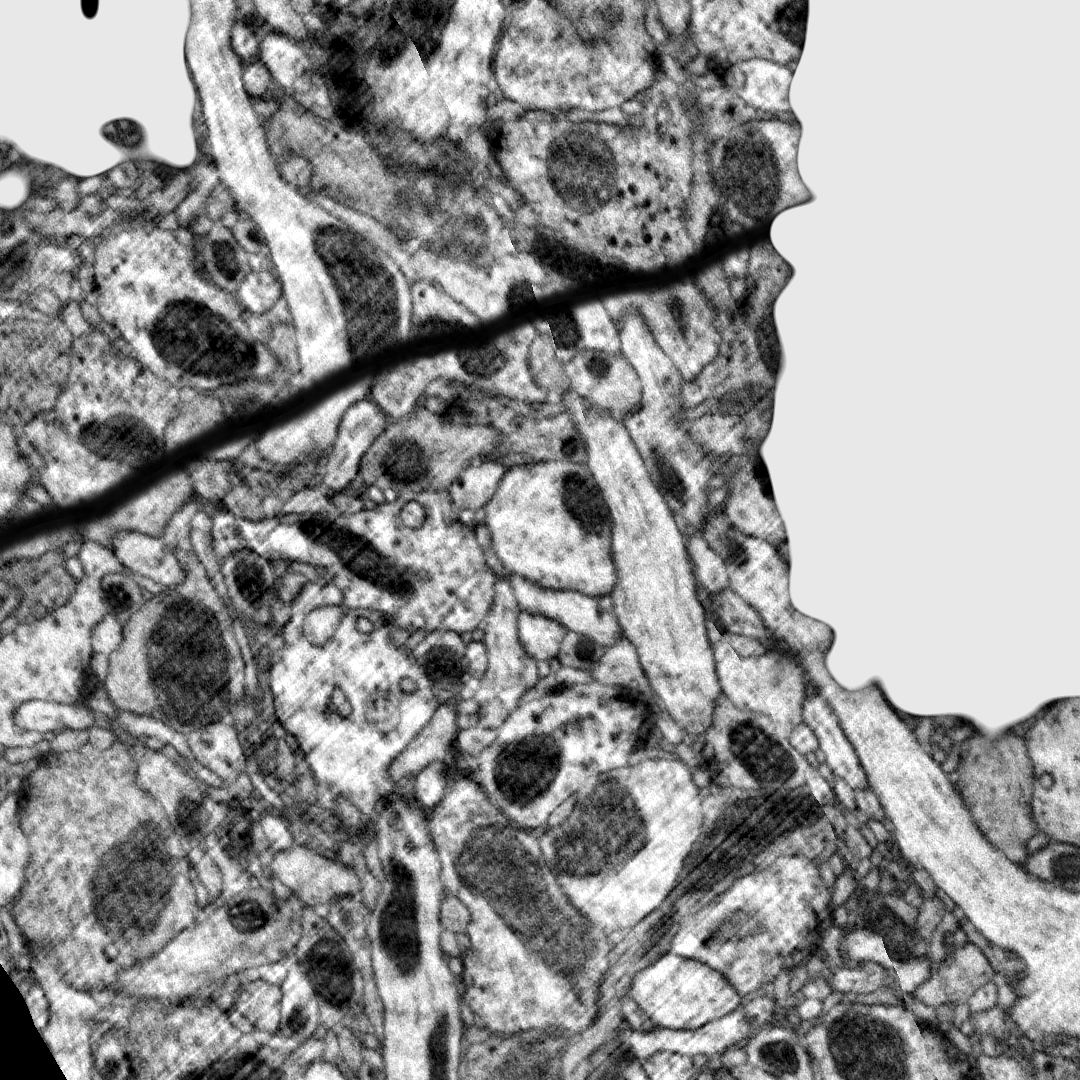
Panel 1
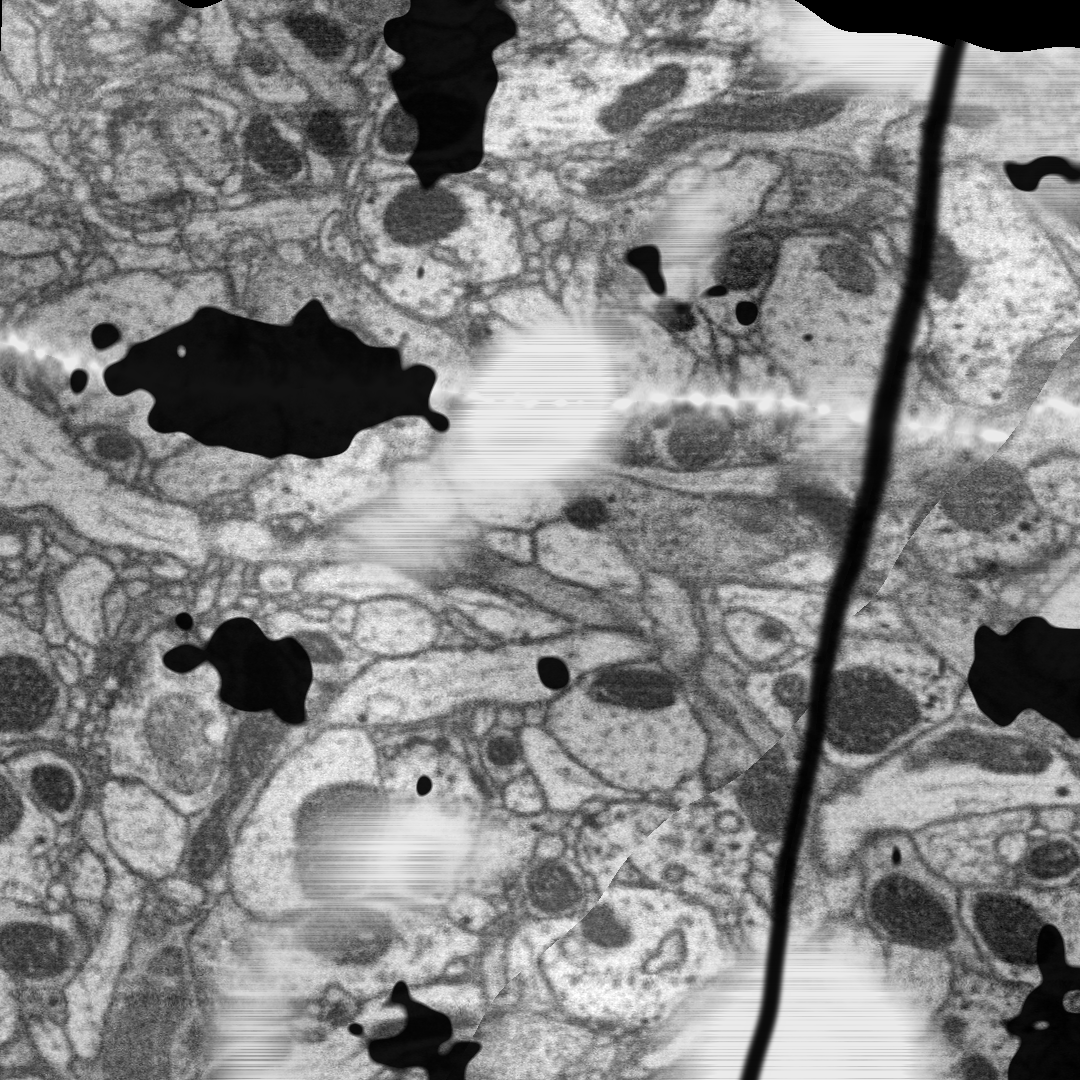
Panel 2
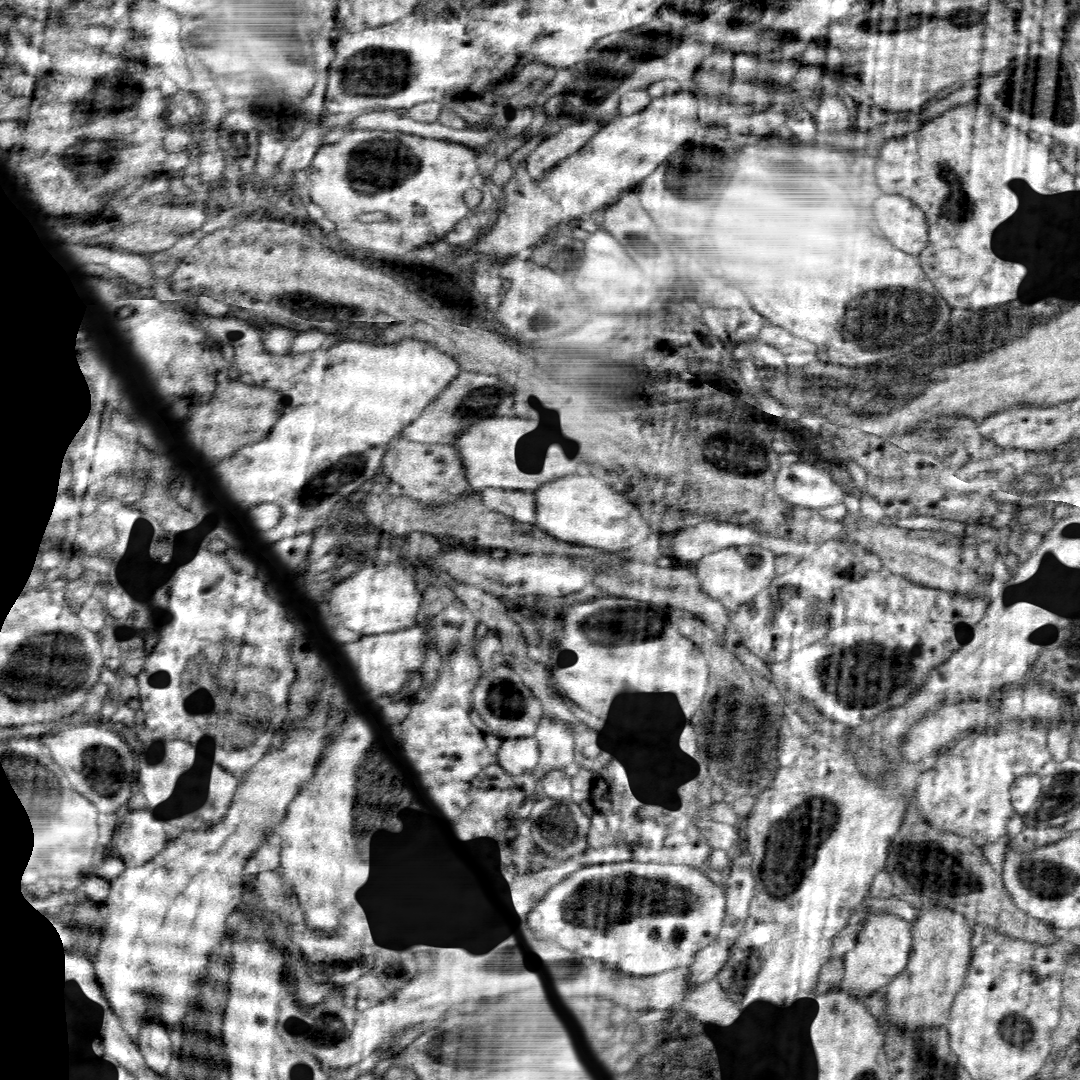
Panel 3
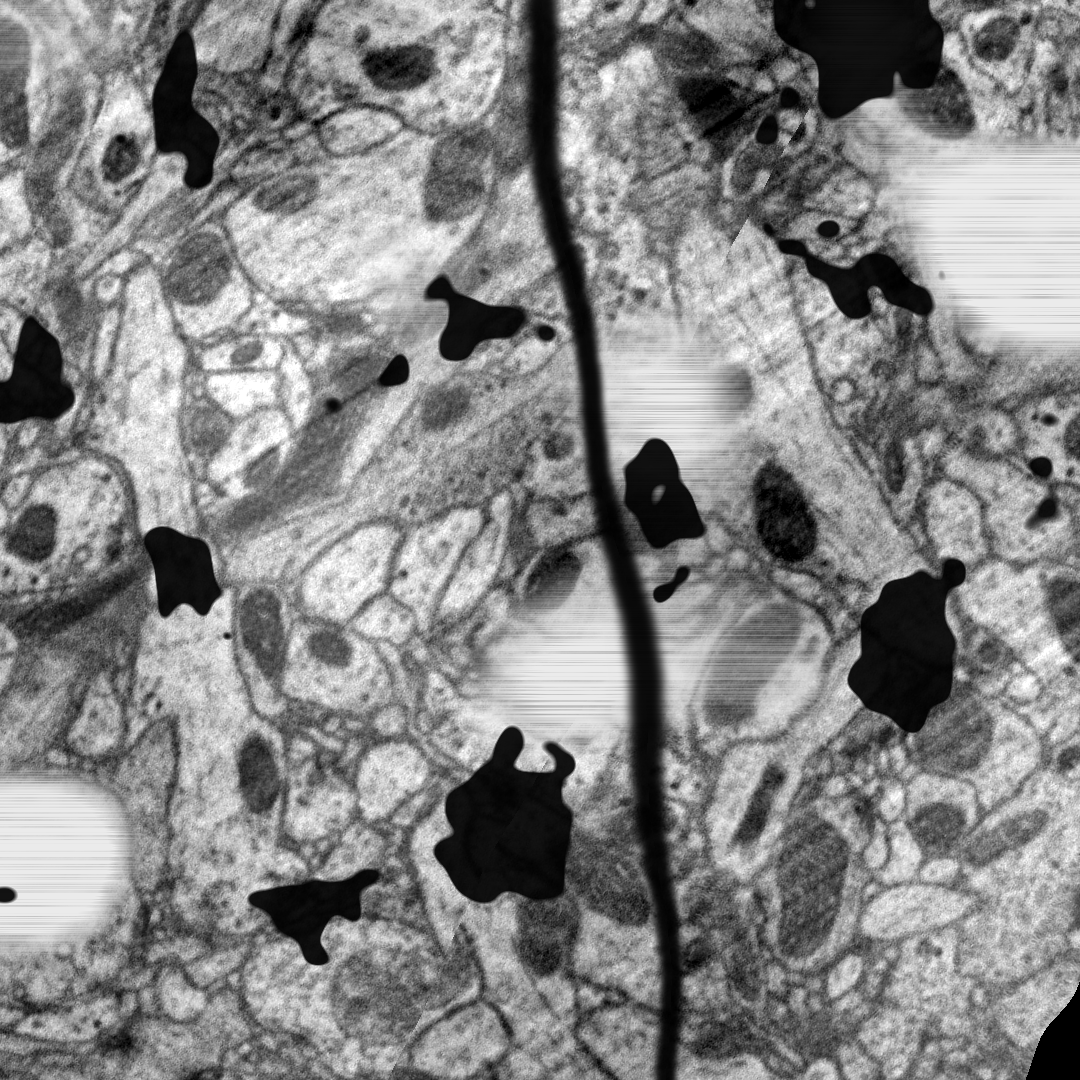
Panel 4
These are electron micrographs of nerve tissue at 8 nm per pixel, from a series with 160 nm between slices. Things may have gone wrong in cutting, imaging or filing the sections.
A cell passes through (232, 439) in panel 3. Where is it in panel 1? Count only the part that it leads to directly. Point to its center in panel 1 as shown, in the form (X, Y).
(994, 773)

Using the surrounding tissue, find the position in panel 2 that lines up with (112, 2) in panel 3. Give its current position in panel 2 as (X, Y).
(185, 19)

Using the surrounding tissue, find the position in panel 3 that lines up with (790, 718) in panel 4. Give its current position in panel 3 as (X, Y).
(621, 956)

